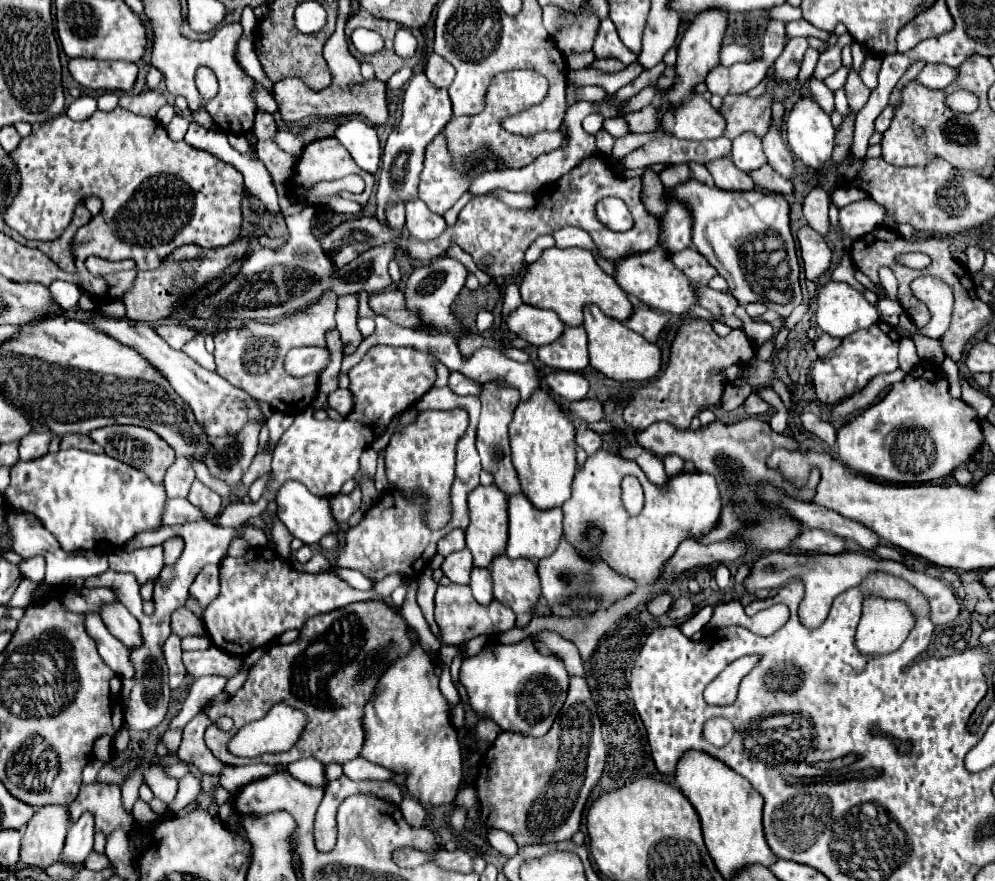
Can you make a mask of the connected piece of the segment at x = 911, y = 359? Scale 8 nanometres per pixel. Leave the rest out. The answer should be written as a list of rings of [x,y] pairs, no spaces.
[[[904,337],[900,341],[900,369],[908,373],[916,363],[918,363],[918,355],[916,355],[914,341],[908,339],[908,337]]]

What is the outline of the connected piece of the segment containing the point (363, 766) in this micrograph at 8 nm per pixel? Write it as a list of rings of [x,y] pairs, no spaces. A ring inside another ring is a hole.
[[[356,757],[350,763],[344,763],[344,775],[354,779],[354,781],[362,781],[362,779],[378,779],[378,781],[388,781],[392,779],[396,773],[392,773],[390,769],[386,771],[384,767],[378,767],[370,761],[366,761],[364,757]]]

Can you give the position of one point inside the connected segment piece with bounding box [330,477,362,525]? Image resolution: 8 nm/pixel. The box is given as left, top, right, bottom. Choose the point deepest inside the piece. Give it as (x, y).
(343, 505)

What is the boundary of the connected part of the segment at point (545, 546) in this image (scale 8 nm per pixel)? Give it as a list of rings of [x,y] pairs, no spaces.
[[[520,493],[516,497],[510,497],[508,513],[510,513],[510,537],[508,537],[506,555],[510,559],[524,557],[530,561],[540,561],[556,551],[556,547],[562,539],[562,509],[540,511]]]

